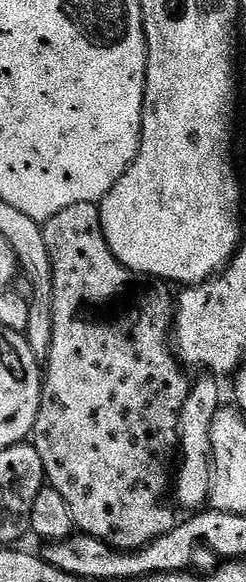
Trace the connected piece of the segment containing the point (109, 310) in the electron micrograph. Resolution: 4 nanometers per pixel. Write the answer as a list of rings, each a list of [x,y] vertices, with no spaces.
[[[73,203],[73,207],[65,207],[65,211],[57,211],[57,215],[53,215],[53,219],[49,219],[43,225],[43,234],[45,243],[49,247],[49,255],[53,259],[53,303],[51,304],[53,343],[45,359],[43,394],[37,411],[33,444],[37,447],[37,455],[41,455],[46,484],[52,489],[61,491],[61,499],[65,499],[71,518],[75,520],[75,529],[80,534],[96,537],[112,549],[124,551],[144,549],[146,545],[153,543],[170,529],[174,529],[177,524],[176,510],[169,500],[169,494],[173,489],[173,466],[177,461],[179,447],[179,416],[185,407],[185,399],[191,394],[192,387],[192,382],[187,381],[186,375],[183,374],[184,366],[169,344],[177,305],[173,300],[173,293],[171,297],[172,290],[166,284],[152,283],[144,279],[132,269],[125,268],[115,258],[103,234],[98,204]]]

